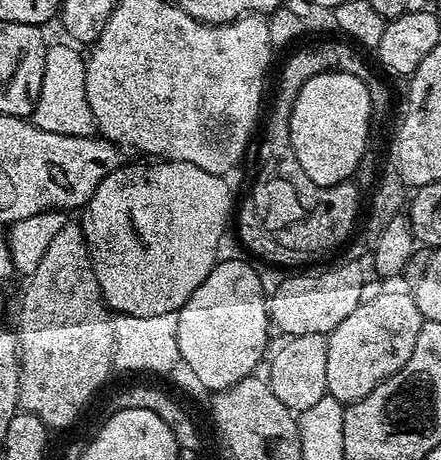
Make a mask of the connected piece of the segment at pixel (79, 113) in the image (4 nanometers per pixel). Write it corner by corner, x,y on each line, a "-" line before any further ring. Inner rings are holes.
48,45
45,56
45,76
41,80
41,96
35,105
33,121
45,132
92,136
96,133
95,117
85,96
85,72
87,63
84,55
79,55
74,45

